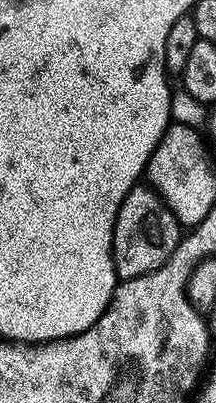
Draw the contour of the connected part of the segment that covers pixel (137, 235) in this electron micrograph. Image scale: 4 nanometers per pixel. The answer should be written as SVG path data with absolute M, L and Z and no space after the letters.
M146 184L132 187L120 204L114 225L114 271L118 273L119 279L125 280L144 276L160 268L168 256L172 256L183 236L183 227L157 191Z

